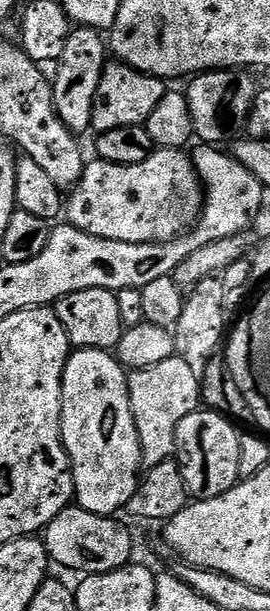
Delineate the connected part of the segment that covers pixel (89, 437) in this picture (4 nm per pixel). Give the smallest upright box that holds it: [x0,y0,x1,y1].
[62,349,143,517]

